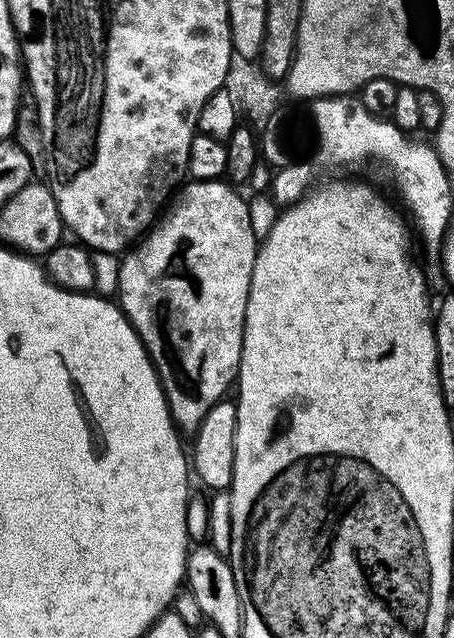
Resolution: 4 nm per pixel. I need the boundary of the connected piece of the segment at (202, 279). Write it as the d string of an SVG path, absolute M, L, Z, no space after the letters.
M216 179L187 183L173 197L161 219L119 263L117 303L154 364L170 417L183 433L189 434L197 433L208 410L229 393L226 392L229 388L231 391L238 375L248 294L260 243L253 236L249 222L249 203L244 198L242 201L241 194L233 192L229 183L222 183L226 182Z

